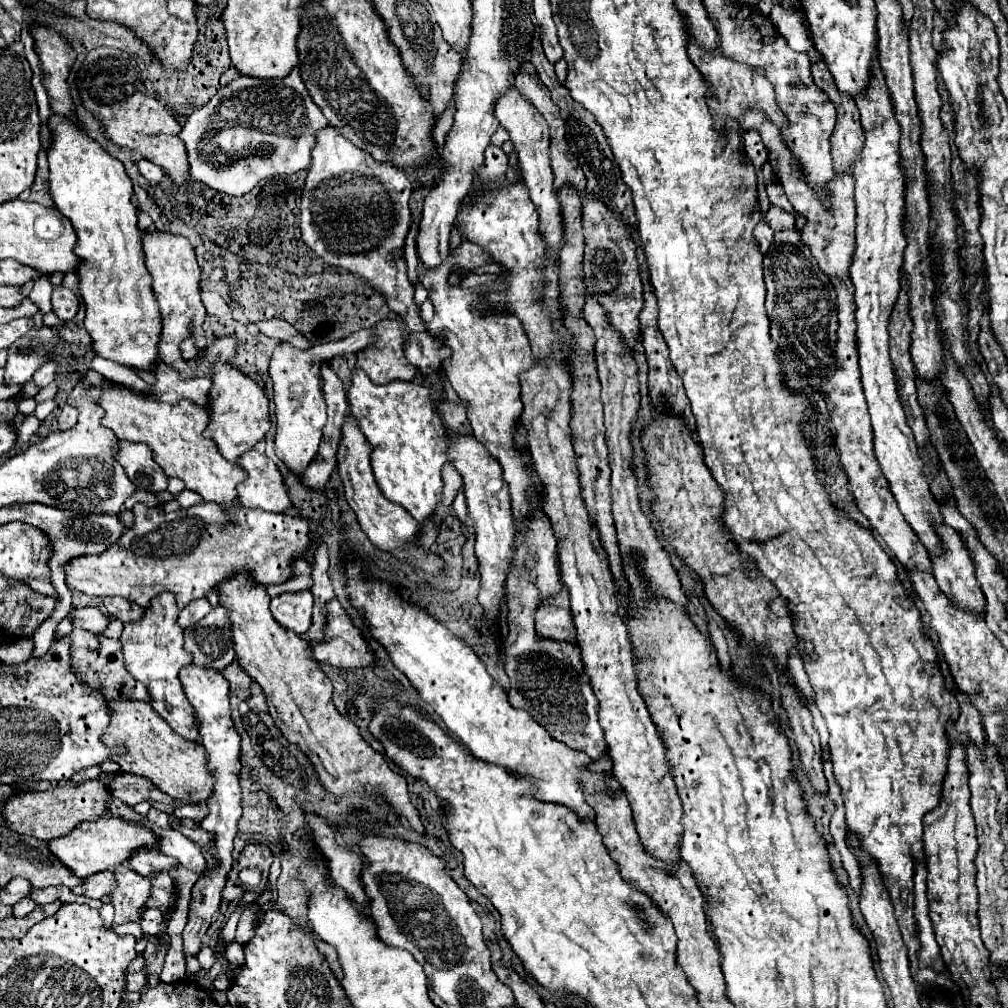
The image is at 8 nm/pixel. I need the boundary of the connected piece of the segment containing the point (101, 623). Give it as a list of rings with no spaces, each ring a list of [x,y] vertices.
[[[85,607],[85,609],[77,609],[71,621],[73,621],[73,627],[81,627],[91,633],[101,633],[107,627],[109,617],[95,607]]]

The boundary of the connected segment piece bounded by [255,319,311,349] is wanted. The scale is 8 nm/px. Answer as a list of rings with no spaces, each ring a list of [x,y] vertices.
[[[283,319],[259,321],[259,323],[255,323],[255,327],[257,327],[263,335],[273,337],[273,339],[277,339],[277,341],[291,343],[293,347],[299,347],[299,349],[307,349],[307,347],[311,347],[309,341],[307,341],[307,339],[293,327],[293,325],[289,325],[289,323],[283,321]]]

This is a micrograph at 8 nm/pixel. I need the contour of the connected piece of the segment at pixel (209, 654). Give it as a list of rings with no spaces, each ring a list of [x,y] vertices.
[[[215,607],[199,625],[187,627],[185,649],[193,655],[197,667],[223,671],[235,659],[227,609]]]

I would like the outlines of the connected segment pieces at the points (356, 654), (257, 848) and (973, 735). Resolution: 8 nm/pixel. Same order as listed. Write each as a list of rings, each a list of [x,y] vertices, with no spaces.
[[[337,599],[327,603],[327,625],[323,631],[323,641],[309,641],[309,645],[311,655],[317,657],[317,663],[327,663],[339,669],[373,665],[377,659]]]
[[[249,843],[249,845],[245,845],[245,849],[241,851],[241,857],[237,859],[237,863],[233,865],[233,869],[231,869],[231,873],[229,873],[229,881],[239,883],[237,873],[239,873],[243,867],[257,867],[257,869],[261,869],[263,881],[265,881],[267,875],[269,875],[271,863],[273,863],[273,857],[271,857],[271,851],[269,851],[267,845],[253,845],[253,843]]]
[[[955,689],[953,691],[959,705],[961,705],[961,715],[957,719],[957,723],[953,727],[947,727],[951,731],[951,737],[955,737],[957,741],[961,743],[975,743],[979,749],[983,747],[985,743],[985,731],[983,731],[983,725],[981,725],[981,715],[979,711],[971,705],[969,697],[963,695],[963,691]]]

